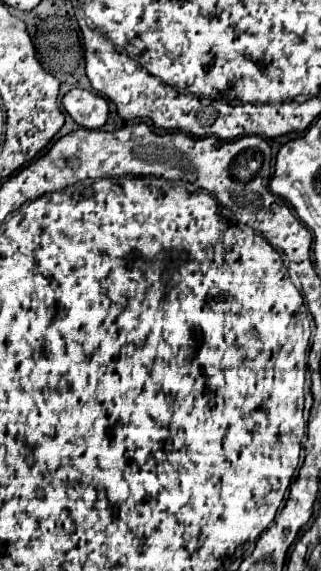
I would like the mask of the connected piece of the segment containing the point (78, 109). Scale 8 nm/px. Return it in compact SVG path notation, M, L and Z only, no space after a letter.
M72 89L64 95L62 105L78 125L88 129L100 129L108 119L108 101L94 91Z

